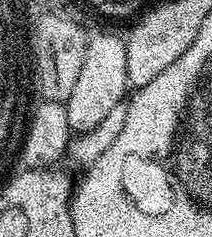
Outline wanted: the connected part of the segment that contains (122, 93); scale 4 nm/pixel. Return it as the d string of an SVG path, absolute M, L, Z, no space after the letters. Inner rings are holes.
M94 34L87 39L85 48L85 61L81 68L81 73L77 84L73 87L67 101L67 115L69 116L69 128L75 134L84 134L101 120L105 120L105 115L117 108L119 102L124 101L129 94L129 83L127 80L127 69L125 68L125 41L115 34Z

